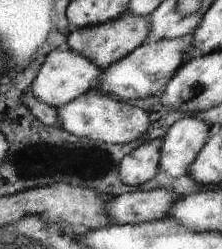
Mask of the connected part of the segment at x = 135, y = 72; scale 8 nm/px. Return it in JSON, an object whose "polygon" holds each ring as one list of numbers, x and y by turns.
{"polygon":[[183,35,173,39,152,40,141,44,127,57,109,65,99,77,101,81,100,91,120,101,133,101,133,99,145,99,151,95,160,95,173,75,177,73,184,63,191,59,193,51,192,35]]}

